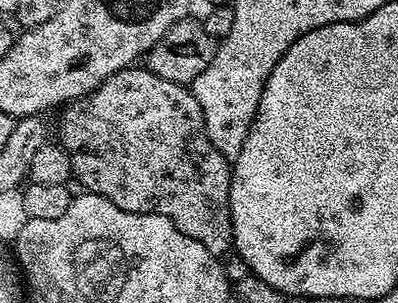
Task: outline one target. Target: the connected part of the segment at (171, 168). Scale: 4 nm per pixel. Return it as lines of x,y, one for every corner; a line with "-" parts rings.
133,65
124,71
114,73
98,90
93,91
91,95
79,101
73,102
71,105
65,106
63,111
64,116
60,119
58,142
70,157
75,182
80,182
84,186
81,188
85,192
106,197
106,201
110,201
114,205
118,205
118,209
126,209
130,213
170,217
170,221
174,221
174,225
178,225
178,229
182,229
182,233
186,237
194,237
194,241
206,245
206,249
210,249
210,253
214,256
224,257
233,250
232,214
230,213
230,185
232,184
233,173
230,160
222,157
222,153
218,153
218,149
214,149
214,145
206,133
202,109
185,84
162,81
155,73
143,66

